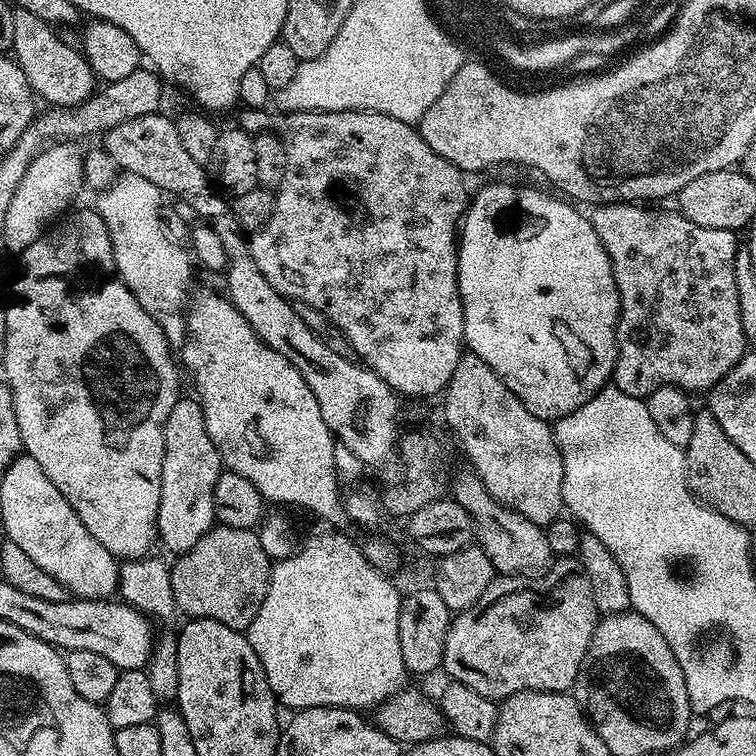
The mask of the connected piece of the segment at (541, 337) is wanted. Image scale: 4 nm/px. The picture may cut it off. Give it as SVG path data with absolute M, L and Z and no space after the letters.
M484 184L477 192L475 189L458 233L458 278L460 297L464 303L464 342L467 351L482 358L482 362L486 362L486 366L490 366L490 370L494 370L494 374L510 386L530 414L549 422L561 420L566 414L578 410L578 406L586 403L611 381L616 365L616 324L620 321L620 295L614 282L612 263L602 246L602 238L594 234L591 219L585 213L583 216L575 203L556 196L540 188L527 188L524 184Z

